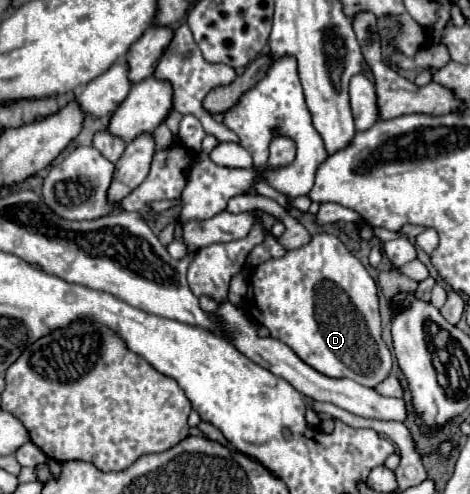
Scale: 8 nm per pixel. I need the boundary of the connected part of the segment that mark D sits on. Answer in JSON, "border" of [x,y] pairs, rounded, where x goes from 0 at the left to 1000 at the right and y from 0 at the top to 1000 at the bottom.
{"border":[[[666,474],[657,494],[611,506],[606,518],[551,534],[538,547],[526,591],[530,599],[521,603],[521,619],[530,619],[530,640],[538,640],[547,656],[564,656],[581,684],[611,696],[649,737],[674,753],[704,765],[747,765],[785,785],[823,765],[832,749],[832,713],[811,684],[798,567],[717,478]]]}

